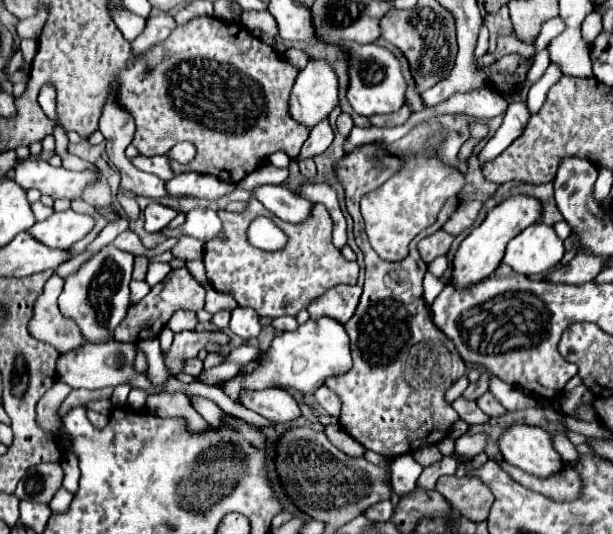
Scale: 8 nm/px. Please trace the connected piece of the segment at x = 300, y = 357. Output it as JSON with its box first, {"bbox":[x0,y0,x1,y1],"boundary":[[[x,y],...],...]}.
{"bbox":[224,317,352,401],"boundary":[[[330,317],[322,319],[308,319],[304,325],[298,325],[294,331],[284,331],[274,337],[272,347],[268,353],[260,355],[262,365],[254,373],[246,377],[232,377],[226,381],[224,393],[238,401],[238,395],[242,389],[254,391],[254,389],[266,389],[266,387],[292,387],[302,391],[304,395],[314,393],[318,387],[324,385],[328,377],[342,375],[350,371],[352,367],[352,357],[350,357],[350,341],[348,333],[342,323]]]}

